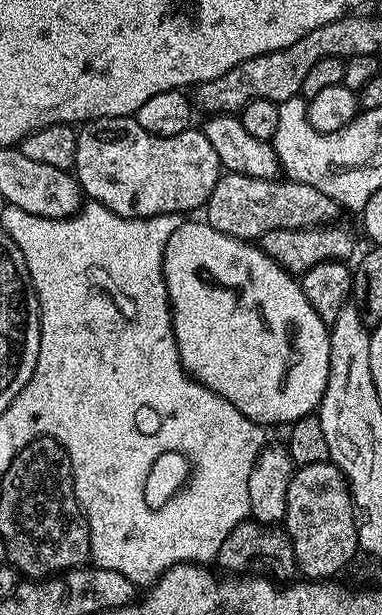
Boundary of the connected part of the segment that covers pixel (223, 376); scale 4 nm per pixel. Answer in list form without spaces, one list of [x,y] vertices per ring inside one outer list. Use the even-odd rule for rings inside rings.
[[[185,220],[170,235],[164,248],[164,282],[168,288],[168,304],[172,315],[172,337],[176,341],[176,353],[180,356],[181,366],[193,382],[199,383],[207,392],[215,393],[224,400],[225,406],[236,410],[239,416],[261,426],[280,425],[297,421],[300,417],[307,417],[319,406],[322,395],[326,391],[326,379],[330,367],[330,329],[310,307],[306,295],[300,290],[300,282],[293,274],[286,272],[278,263],[274,263],[255,244],[227,237],[214,227],[210,227],[203,220]]]

